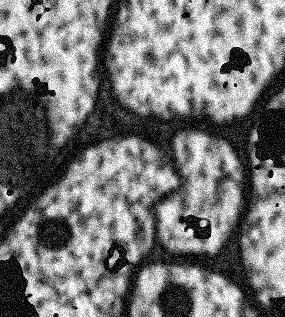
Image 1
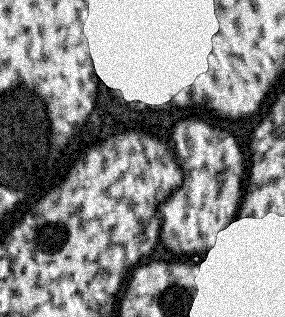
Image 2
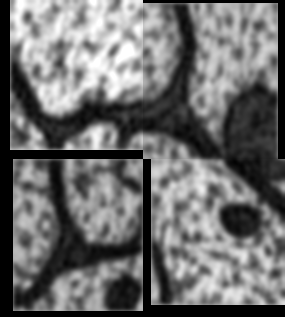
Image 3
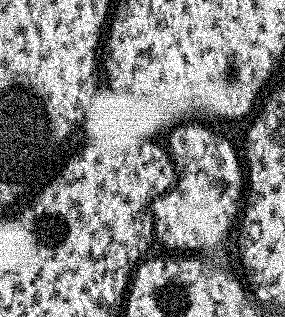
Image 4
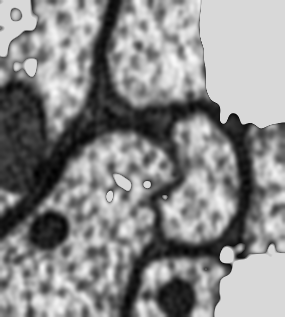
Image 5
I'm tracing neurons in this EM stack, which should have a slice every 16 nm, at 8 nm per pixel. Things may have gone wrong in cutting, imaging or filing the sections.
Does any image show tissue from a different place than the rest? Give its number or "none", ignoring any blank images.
none

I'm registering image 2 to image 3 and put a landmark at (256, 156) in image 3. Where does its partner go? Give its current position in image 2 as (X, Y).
(20, 149)

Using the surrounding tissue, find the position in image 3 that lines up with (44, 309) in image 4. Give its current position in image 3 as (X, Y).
(249, 294)

